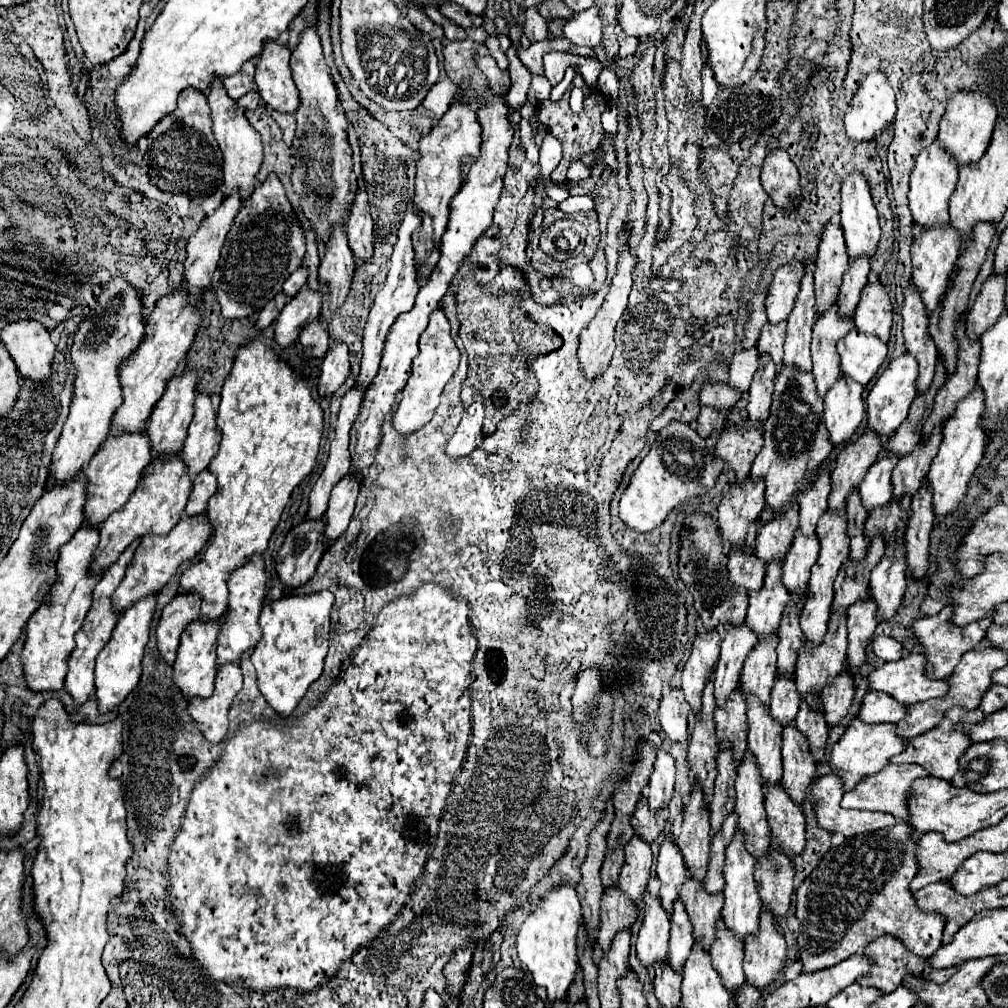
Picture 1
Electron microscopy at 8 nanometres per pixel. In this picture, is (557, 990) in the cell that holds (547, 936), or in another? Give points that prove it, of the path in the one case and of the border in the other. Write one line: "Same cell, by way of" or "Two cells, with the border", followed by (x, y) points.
Same cell, by way of (546, 963)

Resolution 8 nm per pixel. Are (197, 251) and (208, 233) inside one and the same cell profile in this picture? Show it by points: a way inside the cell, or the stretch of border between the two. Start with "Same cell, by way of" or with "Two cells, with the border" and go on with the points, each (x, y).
Same cell, by way of (198, 241)

